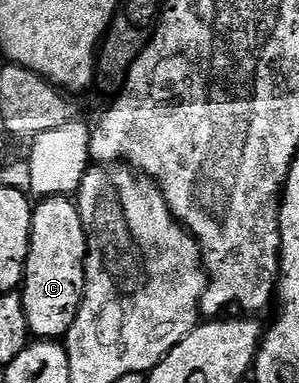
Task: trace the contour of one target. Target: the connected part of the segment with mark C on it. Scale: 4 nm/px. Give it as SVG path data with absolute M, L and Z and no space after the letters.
M72 198L42 199L34 206L25 282L20 292L30 336L57 341L69 334L85 295L85 258L89 251L81 214Z

